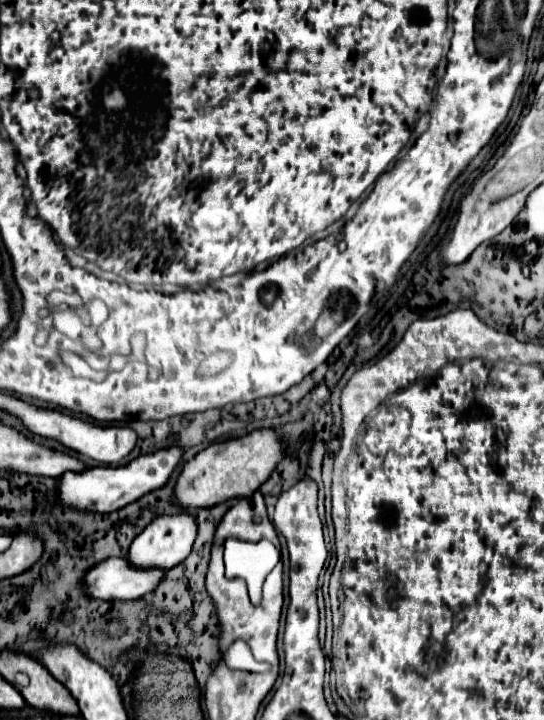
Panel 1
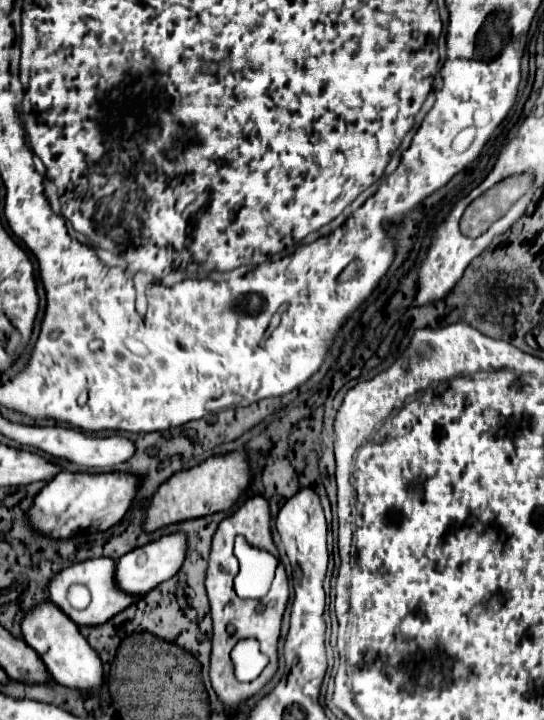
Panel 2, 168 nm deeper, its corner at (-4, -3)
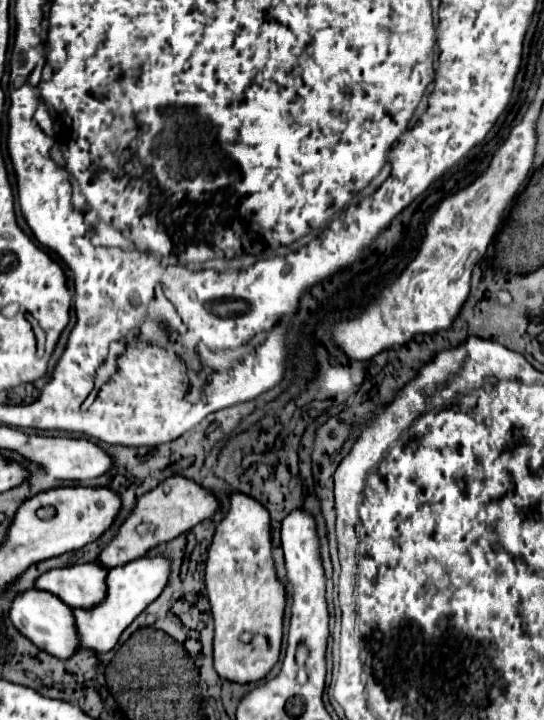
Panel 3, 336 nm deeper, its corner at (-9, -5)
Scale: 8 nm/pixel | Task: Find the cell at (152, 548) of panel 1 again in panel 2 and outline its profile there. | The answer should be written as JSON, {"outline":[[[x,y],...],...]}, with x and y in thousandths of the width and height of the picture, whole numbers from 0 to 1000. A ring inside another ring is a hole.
{"outline":[[[322,739],[311,744],[296,744],[259,761],[248,761],[215,778],[215,814],[237,825],[270,825],[289,811],[311,806],[318,797],[329,794],[340,778],[340,742]]]}

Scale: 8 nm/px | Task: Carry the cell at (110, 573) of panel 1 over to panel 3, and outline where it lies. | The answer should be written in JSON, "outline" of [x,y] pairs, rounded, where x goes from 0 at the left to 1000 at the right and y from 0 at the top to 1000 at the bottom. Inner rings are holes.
{"outline":[[[180,781],[99,789],[70,800],[70,819],[103,825],[129,844],[165,844],[195,831],[199,792]]]}

